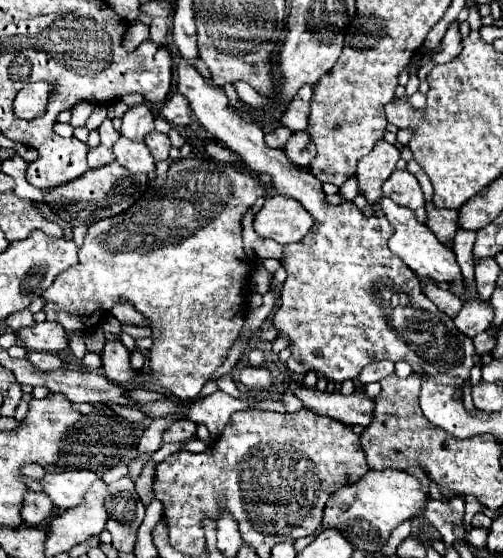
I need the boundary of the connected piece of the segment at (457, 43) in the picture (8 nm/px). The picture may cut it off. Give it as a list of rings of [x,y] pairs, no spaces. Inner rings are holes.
[[[453,20],[449,24],[449,30],[443,38],[443,42],[435,48],[435,54],[431,56],[433,62],[437,64],[445,64],[445,62],[451,62],[455,56],[459,56],[461,52],[461,32],[459,32],[459,20]]]

